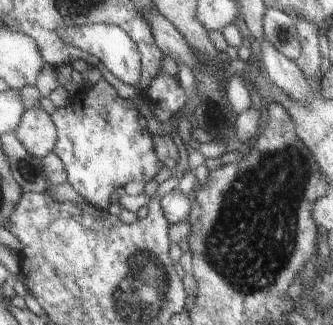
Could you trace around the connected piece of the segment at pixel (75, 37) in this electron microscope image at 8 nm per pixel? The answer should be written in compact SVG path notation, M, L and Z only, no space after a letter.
M96 23L84 25L83 27L71 29L58 29L60 38L82 51L86 51L96 57L107 71L120 82L131 86L138 86L140 80L140 58L135 44L131 38L121 29L114 25Z

